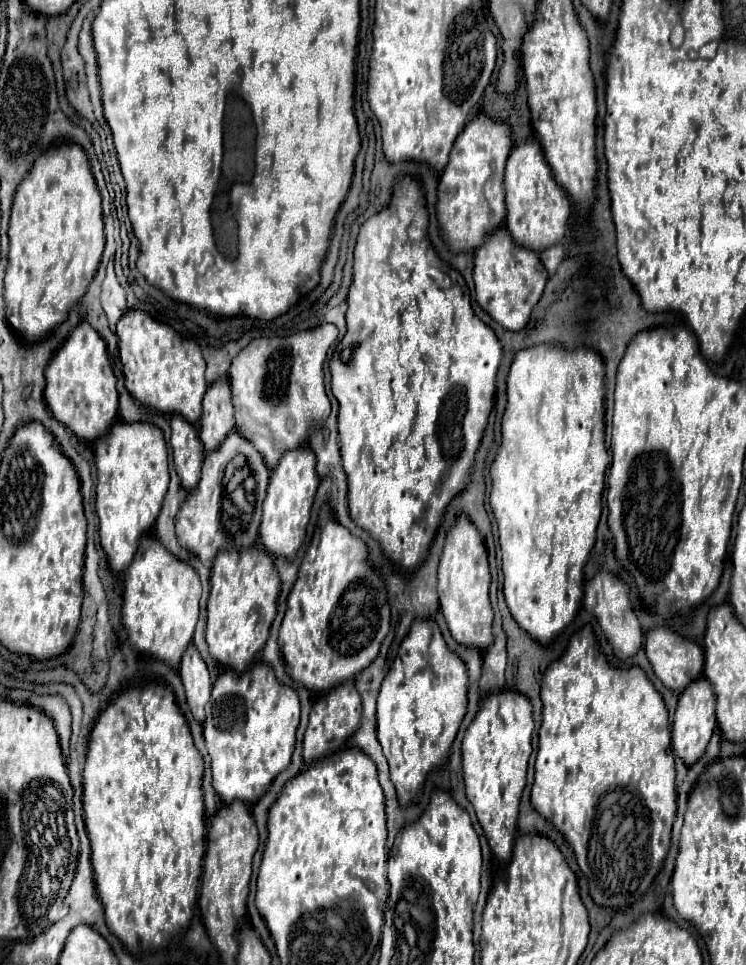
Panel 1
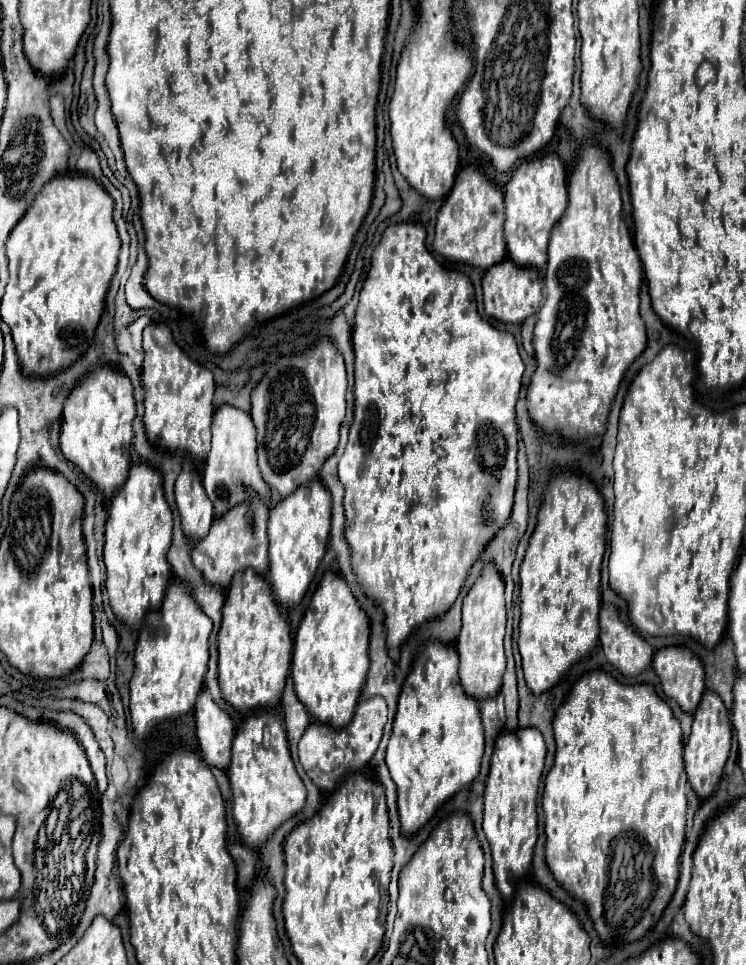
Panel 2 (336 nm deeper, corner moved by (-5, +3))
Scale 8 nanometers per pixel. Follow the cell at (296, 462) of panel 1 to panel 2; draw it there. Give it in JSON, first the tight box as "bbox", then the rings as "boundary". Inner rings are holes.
{"bbox":[268,480,330,608],"boundary":[[[320,480],[300,486],[292,496],[270,508],[268,538],[270,538],[270,580],[274,598],[280,606],[294,608],[306,596],[310,582],[324,558],[330,532],[330,492]]]}

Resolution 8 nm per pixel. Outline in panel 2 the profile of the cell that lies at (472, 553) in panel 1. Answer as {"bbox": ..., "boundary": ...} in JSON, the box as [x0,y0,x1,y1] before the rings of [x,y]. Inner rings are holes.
{"bbox":[456,564,506,700],"boundary":[[[488,564],[480,578],[464,598],[462,630],[456,642],[460,656],[460,682],[464,692],[476,700],[486,700],[498,694],[506,668],[504,656],[504,630],[506,630],[506,604],[504,604],[504,580],[498,570]]]}

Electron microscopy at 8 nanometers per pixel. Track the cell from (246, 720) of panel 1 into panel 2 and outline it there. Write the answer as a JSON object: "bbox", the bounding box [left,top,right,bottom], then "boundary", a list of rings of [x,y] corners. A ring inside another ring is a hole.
{"bbox":[228,712,306,848],"boundary":[[[258,712],[252,714],[244,720],[242,728],[238,730],[236,738],[234,738],[234,746],[232,746],[232,764],[228,768],[228,778],[230,778],[230,786],[232,786],[232,814],[234,820],[238,824],[238,834],[244,840],[246,846],[250,848],[260,848],[262,844],[268,842],[268,838],[288,820],[292,818],[296,812],[300,812],[306,804],[306,788],[302,778],[298,776],[290,750],[288,750],[288,740],[286,740],[286,732],[284,732],[284,724],[280,720],[280,716]]]}

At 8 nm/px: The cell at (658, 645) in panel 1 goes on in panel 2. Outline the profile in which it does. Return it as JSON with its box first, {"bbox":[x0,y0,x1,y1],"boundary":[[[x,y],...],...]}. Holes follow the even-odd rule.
{"bbox":[652,648,704,714],"boundary":[[[662,648],[654,654],[652,668],[656,670],[662,690],[674,698],[682,712],[692,714],[704,694],[704,666],[686,648]]]}

